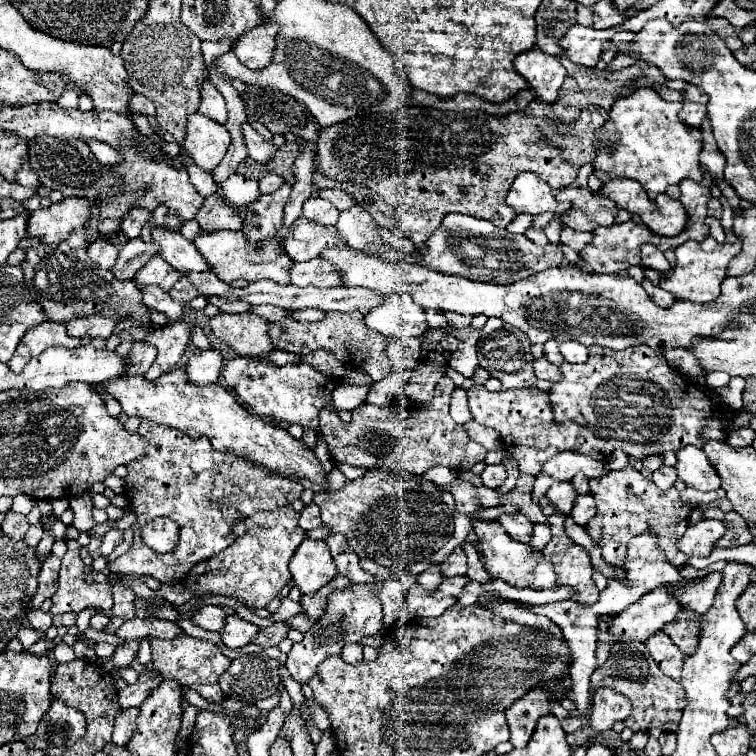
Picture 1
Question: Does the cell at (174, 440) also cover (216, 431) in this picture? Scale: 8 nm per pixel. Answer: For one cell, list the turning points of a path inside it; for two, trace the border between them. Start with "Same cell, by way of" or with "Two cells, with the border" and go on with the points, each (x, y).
Two cells, with the border (141, 419), (147, 419), (158, 425), (180, 430), (194, 439), (209, 439), (214, 451), (233, 455), (236, 459), (242, 459), (243, 462), (258, 467)

